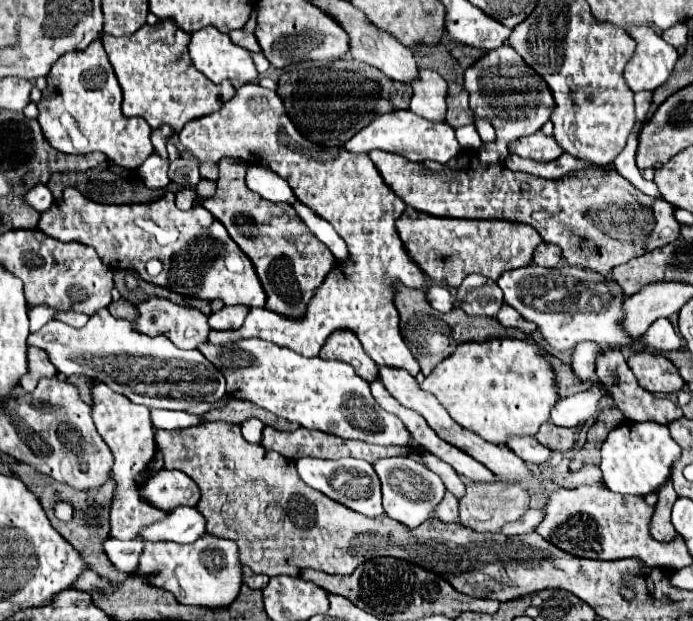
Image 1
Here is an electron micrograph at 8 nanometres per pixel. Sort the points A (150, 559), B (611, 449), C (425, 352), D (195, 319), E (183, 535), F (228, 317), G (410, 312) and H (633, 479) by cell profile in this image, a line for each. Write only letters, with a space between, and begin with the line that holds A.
A
B H
C G
D
E
F

